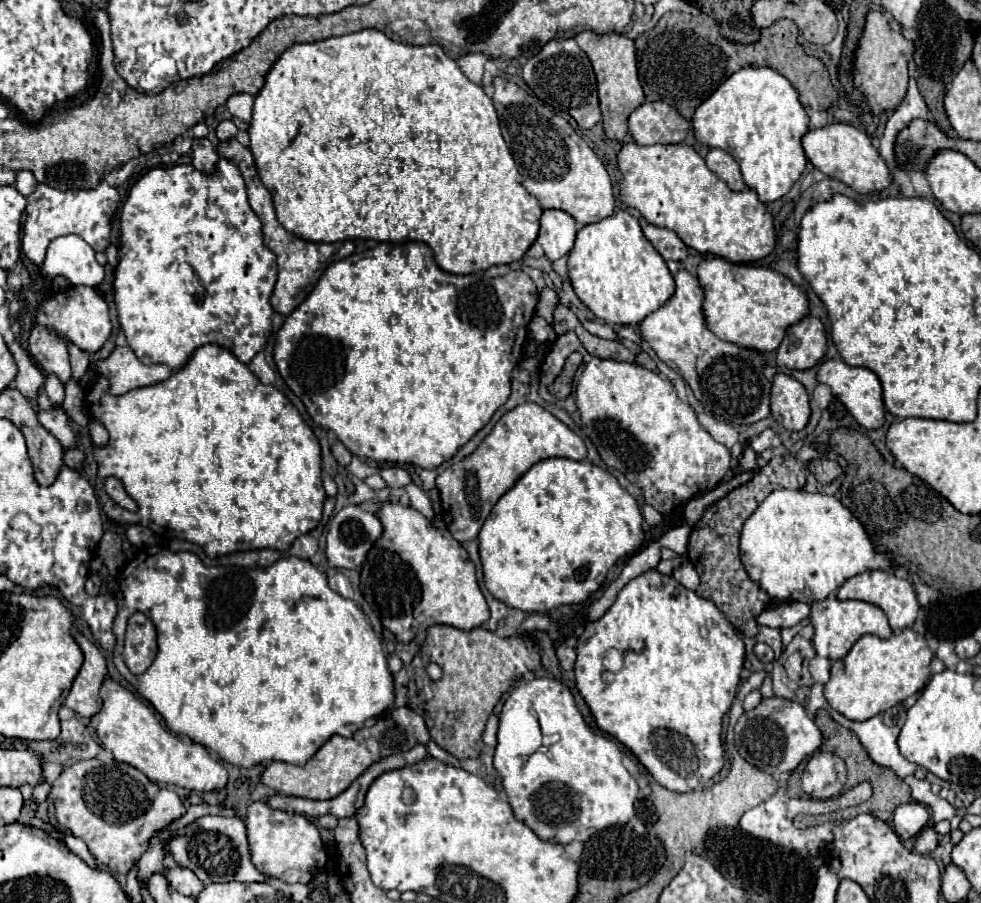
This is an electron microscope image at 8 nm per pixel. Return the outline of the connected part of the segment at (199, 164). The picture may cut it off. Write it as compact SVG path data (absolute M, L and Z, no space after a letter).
M194 138L192 140L192 164L202 172L212 172L214 164L218 162L216 148L210 144L208 138Z

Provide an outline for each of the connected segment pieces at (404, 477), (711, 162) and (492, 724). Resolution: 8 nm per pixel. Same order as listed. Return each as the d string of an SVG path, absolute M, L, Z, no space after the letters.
M390 466L390 468L384 468L382 470L382 478L386 480L388 486L394 486L394 488L402 488L402 486L408 486L412 482L410 474L400 468L400 466Z
M710 150L706 156L706 166L728 184L730 190L734 192L742 192L746 188L742 174L740 174L740 166L736 164L736 160L726 152L726 150Z
M492 714L488 718L486 730L484 730L484 744L486 746L494 746L496 744L496 732L498 732L498 714Z

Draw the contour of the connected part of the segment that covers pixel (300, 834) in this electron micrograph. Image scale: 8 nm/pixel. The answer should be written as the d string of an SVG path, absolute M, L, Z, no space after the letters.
M252 802L246 814L246 832L252 864L266 876L284 880L286 884L308 884L326 864L326 850L316 824L302 814L288 814L270 808L266 802Z

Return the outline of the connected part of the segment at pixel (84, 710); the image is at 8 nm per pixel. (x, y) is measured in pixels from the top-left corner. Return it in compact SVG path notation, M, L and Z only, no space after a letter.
M76 634L76 642L84 654L84 664L78 676L74 678L72 690L66 698L66 706L84 718L90 718L102 706L98 692L108 670L102 652L92 640L88 640L84 634Z

